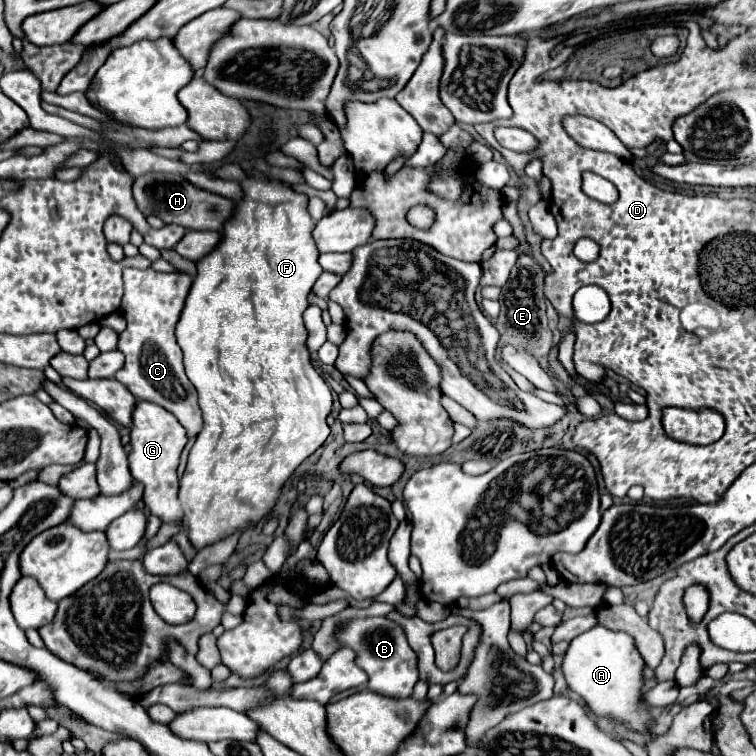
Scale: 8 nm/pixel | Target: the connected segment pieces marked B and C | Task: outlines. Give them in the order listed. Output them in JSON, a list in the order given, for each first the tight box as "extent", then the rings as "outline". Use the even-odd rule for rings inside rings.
[{"extent":[334,618,418,700],"outline":[[[350,618],[346,624],[334,630],[334,638],[340,646],[352,648],[356,652],[356,666],[368,674],[366,688],[370,692],[382,694],[386,698],[404,700],[412,694],[414,684],[418,682],[418,658],[408,646],[404,628],[388,618]]]},{"extent":[116,268,202,436],"outline":[[[152,268],[124,270],[124,298],[120,314],[126,318],[128,328],[120,334],[118,350],[124,352],[126,364],[116,372],[116,380],[120,380],[136,398],[154,402],[172,412],[182,422],[188,436],[194,436],[202,428],[202,416],[196,390],[184,374],[182,350],[174,336],[174,326],[180,318],[190,286],[192,276],[184,272],[166,274]]]}]

